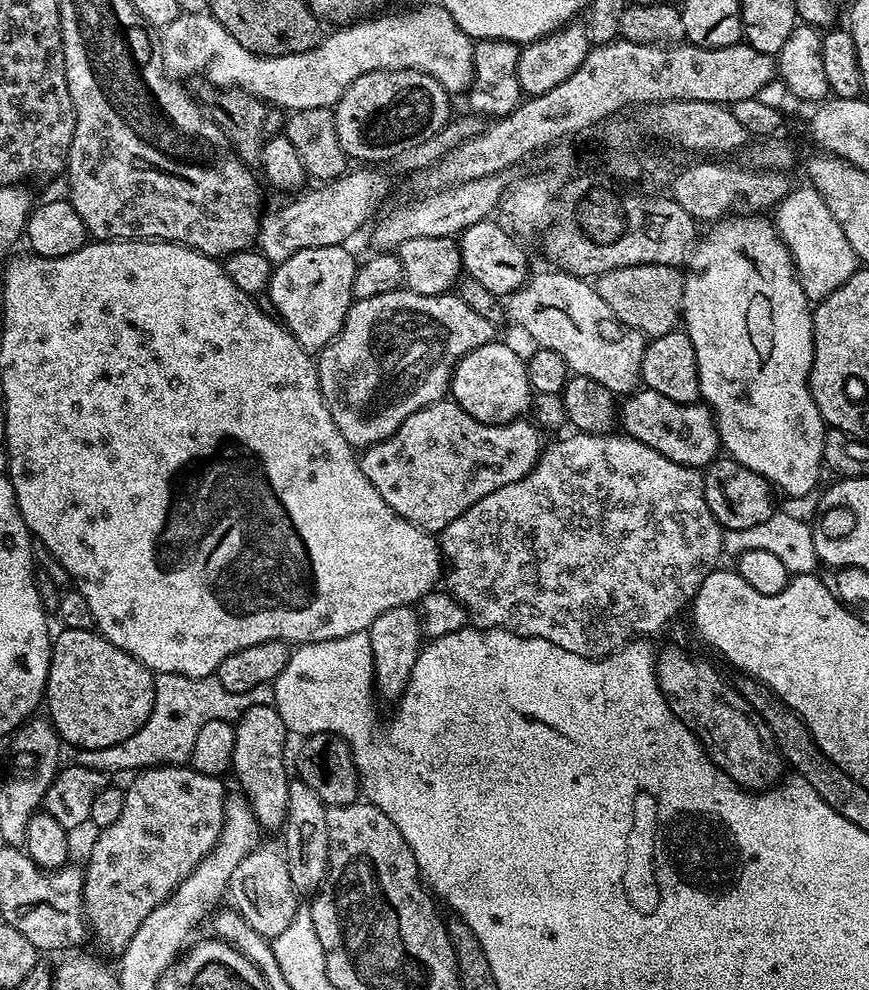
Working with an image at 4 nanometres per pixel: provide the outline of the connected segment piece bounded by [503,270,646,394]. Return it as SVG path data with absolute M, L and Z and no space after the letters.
M533 271L521 288L511 292L503 301L507 319L512 319L533 340L533 345L562 354L575 375L594 378L614 394L637 391L646 337L616 319L614 310L602 302L585 277L551 271Z

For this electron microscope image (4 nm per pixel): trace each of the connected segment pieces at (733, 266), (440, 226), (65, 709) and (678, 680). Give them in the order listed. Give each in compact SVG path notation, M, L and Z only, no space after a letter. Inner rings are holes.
M733 214L717 220L711 225L708 233L699 237L698 243L688 257L684 272L684 306L682 324L688 333L690 342L694 342L694 354L698 358L698 378L700 379L700 395L703 403L712 409L716 417L716 429L720 435L723 451L731 459L742 466L754 470L762 478L766 478L773 489L785 492L788 496L804 496L816 488L820 480L820 468L824 464L824 434L826 425L820 417L818 406L808 389L808 375L812 369L812 313L810 302L796 276L796 265L784 245L775 223L764 214Z
M487 175L484 178L471 179L470 182L452 185L436 190L428 198L422 198L411 206L392 211L372 232L372 244L375 251L393 251L399 249L402 242L422 237L457 237L476 222L489 219L493 210L499 207L507 189L503 175Z
M65 628L57 633L52 641L46 708L48 704L47 715L61 741L73 744L76 750L126 742L152 713L156 697L153 672L95 630Z
M661 647L656 657L656 677L676 717L696 734L733 782L749 790L767 790L785 775L784 758L774 742L774 734L770 734L770 726L762 722L758 710L742 698L736 687L720 677L714 665L694 660L682 648Z

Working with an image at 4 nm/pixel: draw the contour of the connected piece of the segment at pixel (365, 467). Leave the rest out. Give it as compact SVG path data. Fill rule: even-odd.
M445 398L426 406L422 410L418 410L414 414L410 414L410 418L406 418L406 422L402 422L402 426L398 426L398 430L394 434L390 434L390 438L386 438L377 444L371 444L370 447L363 449L362 455L359 457L360 469L362 474L366 474L366 478L370 478L374 490L378 490L378 494L382 494L385 502L402 518L406 518L424 532L439 534L444 531L447 524L454 522L466 510L470 510L470 506L474 506L474 502L486 498L486 494L494 494L494 490L502 490L502 486L510 486L514 482L521 480L526 474L530 474L532 467L540 461L542 451L540 436L542 437L541 429L537 428L531 419L511 420L508 424L483 424L474 418L470 418L470 414L466 414L466 410L462 410L462 406L458 406L455 400Z

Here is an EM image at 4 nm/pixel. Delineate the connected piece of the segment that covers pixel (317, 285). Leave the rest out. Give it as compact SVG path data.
M344 244L314 246L314 250L298 250L294 258L275 265L266 296L272 299L275 315L289 334L309 354L320 353L342 330L346 314L354 303L354 274L358 267Z

